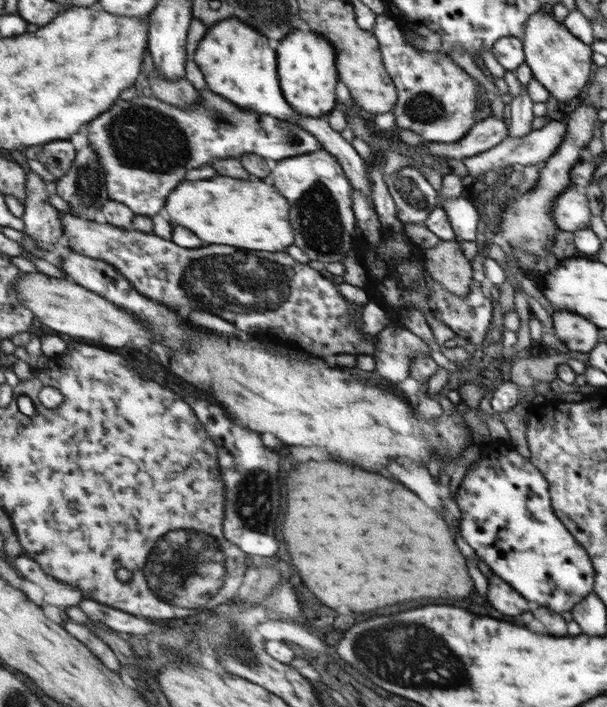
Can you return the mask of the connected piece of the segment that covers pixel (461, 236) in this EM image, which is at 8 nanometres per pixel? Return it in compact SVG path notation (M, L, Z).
M455 197L439 200L438 206L445 211L457 241L474 242L478 214L472 200Z

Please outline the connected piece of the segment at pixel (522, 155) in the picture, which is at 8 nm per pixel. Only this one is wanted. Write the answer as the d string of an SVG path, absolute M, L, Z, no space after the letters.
M562 113L563 118L560 120L551 120L547 122L540 129L533 129L521 138L513 138L513 136L506 135L499 144L491 147L489 150L483 151L470 157L461 159L463 166L467 168L468 182L479 181L479 178L489 170L496 171L498 168L510 166L512 164L521 164L521 166L531 166L531 164L538 166L551 156L563 141L563 133L565 133L565 121L568 114Z

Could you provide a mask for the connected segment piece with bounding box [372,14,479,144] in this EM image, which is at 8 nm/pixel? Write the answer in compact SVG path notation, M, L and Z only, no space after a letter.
M375 15L375 21L373 22L372 34L376 38L376 42L380 44L381 58L384 62L384 68L388 72L388 75L392 79L392 82L397 87L397 105L393 108L393 116L394 116L394 127L392 131L396 128L404 128L407 130L412 130L413 132L419 134L421 136L423 142L441 142L443 144L461 141L461 138L465 137L465 134L468 134L468 131L472 128L473 124L476 124L476 120L474 117L474 113L477 113L477 100L479 100L479 88L477 88L477 84L459 68L459 66L455 66L447 56L441 56L438 53L431 53L427 51L419 51L414 46L410 46L409 43L405 42L403 32L395 25L393 18L387 17L385 15Z

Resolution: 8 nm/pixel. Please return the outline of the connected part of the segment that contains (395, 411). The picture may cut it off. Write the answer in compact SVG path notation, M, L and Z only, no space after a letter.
M70 248L67 257L60 258L59 269L65 273L66 278L74 283L93 290L95 294L111 300L119 308L131 312L135 318L139 318L155 336L155 342L161 342L171 348L169 360L171 370L195 386L199 392L213 398L223 410L235 420L235 424L249 428L253 432L265 434L271 432L279 440L283 440L287 446L319 446L325 448L335 460L349 464L351 468L359 468L365 472L381 472L387 470L389 462L397 456L407 458L411 462L419 462L421 466L427 466L431 458L435 462L451 466L453 460L461 454L464 448L474 444L473 439L465 422L463 413L468 410L461 400L455 404L451 415L441 413L437 422L425 422L423 416L419 416L405 398L399 398L397 394L389 392L379 380L361 378L355 374L347 374L343 368L331 368L323 360L313 358L309 354L297 352L295 356L285 356L285 350L273 350L257 340L235 340L235 338L219 338L209 332L201 332L195 326L179 320L179 312L143 296L141 291L135 289L135 285L113 264L105 259L91 258L85 253Z

